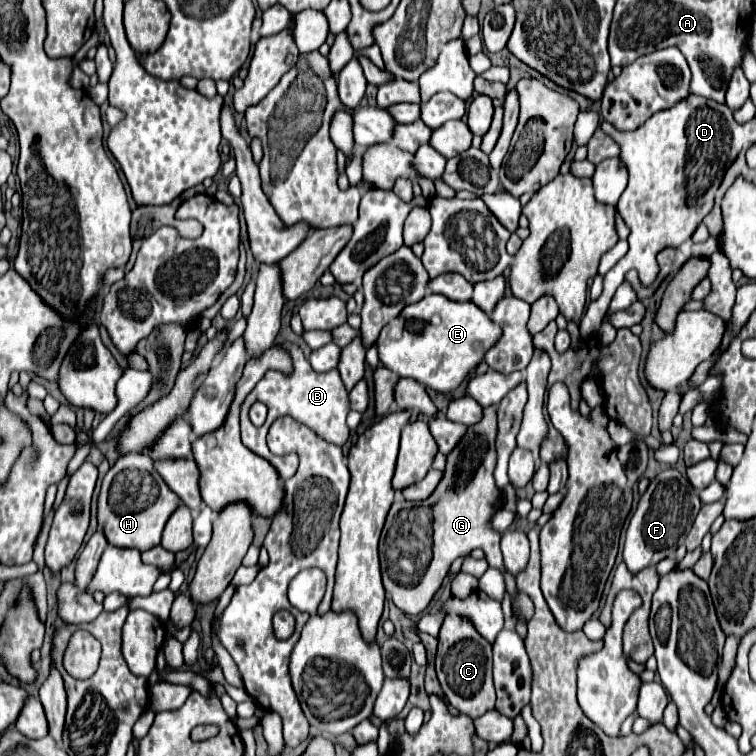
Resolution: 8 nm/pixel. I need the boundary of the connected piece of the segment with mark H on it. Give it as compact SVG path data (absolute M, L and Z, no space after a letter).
M131 451L119 457L105 475L99 493L97 519L111 545L147 551L161 543L161 531L179 505L181 499L167 489L163 479L155 473L153 461L147 459L147 455Z

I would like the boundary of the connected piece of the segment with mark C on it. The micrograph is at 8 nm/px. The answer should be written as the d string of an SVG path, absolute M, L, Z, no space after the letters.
M447 615L441 633L435 659L437 679L447 701L461 713L477 719L495 707L495 689L491 679L491 645L475 631L467 619Z

